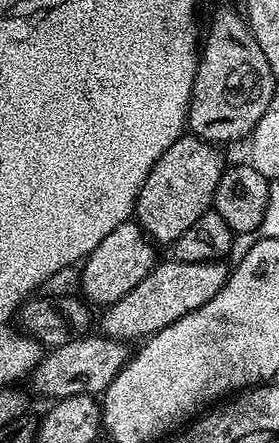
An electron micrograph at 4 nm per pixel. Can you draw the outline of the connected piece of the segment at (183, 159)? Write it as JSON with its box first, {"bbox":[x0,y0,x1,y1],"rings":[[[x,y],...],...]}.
{"bbox":[135,136,227,243],"rings":[[[182,136],[175,140],[175,144],[171,144],[171,148],[167,148],[167,152],[163,152],[163,156],[159,156],[159,160],[155,160],[151,172],[147,172],[147,180],[143,180],[143,188],[139,188],[135,207],[137,225],[154,243],[176,242],[179,236],[183,236],[183,232],[187,232],[187,228],[191,228],[191,224],[195,224],[195,220],[199,220],[199,216],[203,216],[210,210],[215,188],[227,165],[226,159],[221,159],[221,154],[217,150],[220,149],[214,143],[204,142],[201,138],[192,136]]]}

